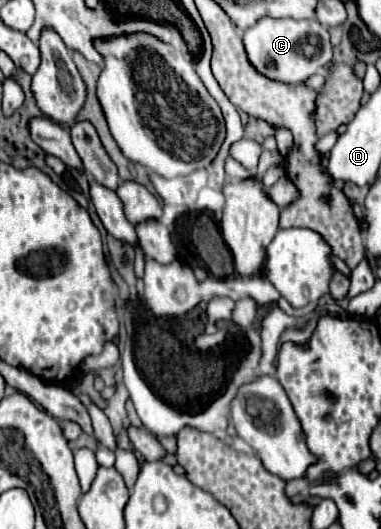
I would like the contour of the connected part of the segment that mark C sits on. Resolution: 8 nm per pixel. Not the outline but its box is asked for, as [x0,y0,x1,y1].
[244,19,332,83]

